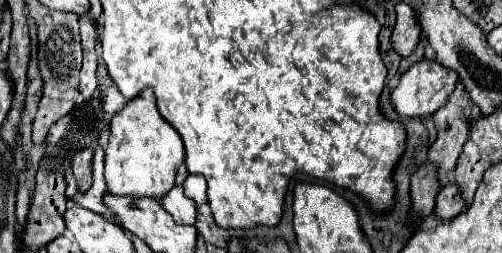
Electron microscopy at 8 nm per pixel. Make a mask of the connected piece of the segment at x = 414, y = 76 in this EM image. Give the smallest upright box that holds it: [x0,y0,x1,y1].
[392,60,458,116]

